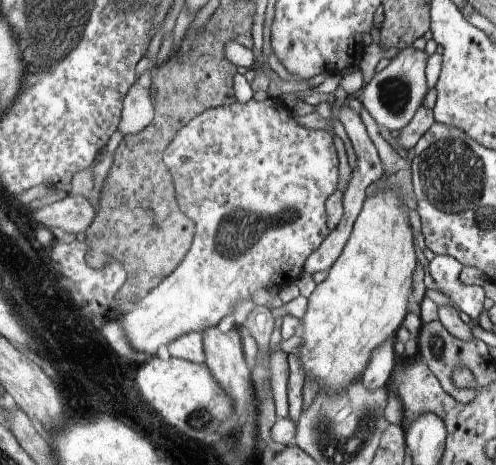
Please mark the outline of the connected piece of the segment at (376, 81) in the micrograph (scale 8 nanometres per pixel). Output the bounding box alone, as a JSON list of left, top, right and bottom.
[361,47,429,134]

